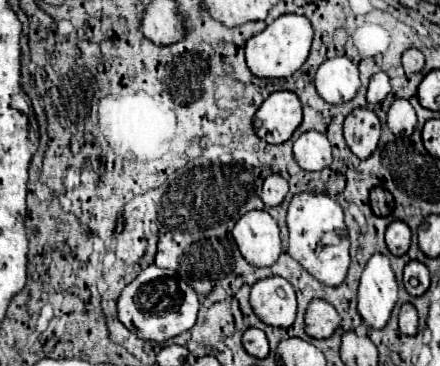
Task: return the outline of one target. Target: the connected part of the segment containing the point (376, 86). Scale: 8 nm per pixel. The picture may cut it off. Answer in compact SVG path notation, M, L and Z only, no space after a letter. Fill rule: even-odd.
M378 72L370 78L370 84L368 84L368 102L370 104L378 104L382 102L390 92L390 80L384 72Z

